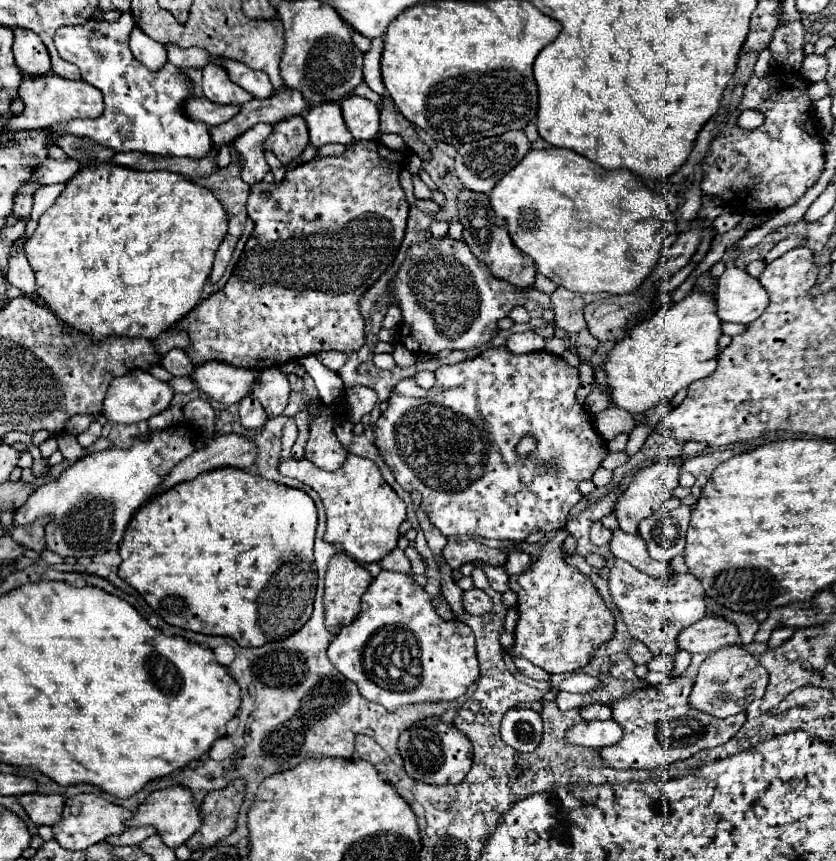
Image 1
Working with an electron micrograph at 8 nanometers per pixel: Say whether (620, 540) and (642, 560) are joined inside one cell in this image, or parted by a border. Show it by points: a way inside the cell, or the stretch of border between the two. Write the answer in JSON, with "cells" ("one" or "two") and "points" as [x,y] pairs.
{"cells":"one","points":[[633,547]]}

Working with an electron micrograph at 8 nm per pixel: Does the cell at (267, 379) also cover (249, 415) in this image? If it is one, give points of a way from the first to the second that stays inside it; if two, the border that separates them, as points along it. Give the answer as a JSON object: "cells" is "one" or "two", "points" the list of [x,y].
{"cells":"two","points":[[251,395],[255,396],[259,400],[259,403],[262,404],[264,410],[268,413],[269,419]]}

